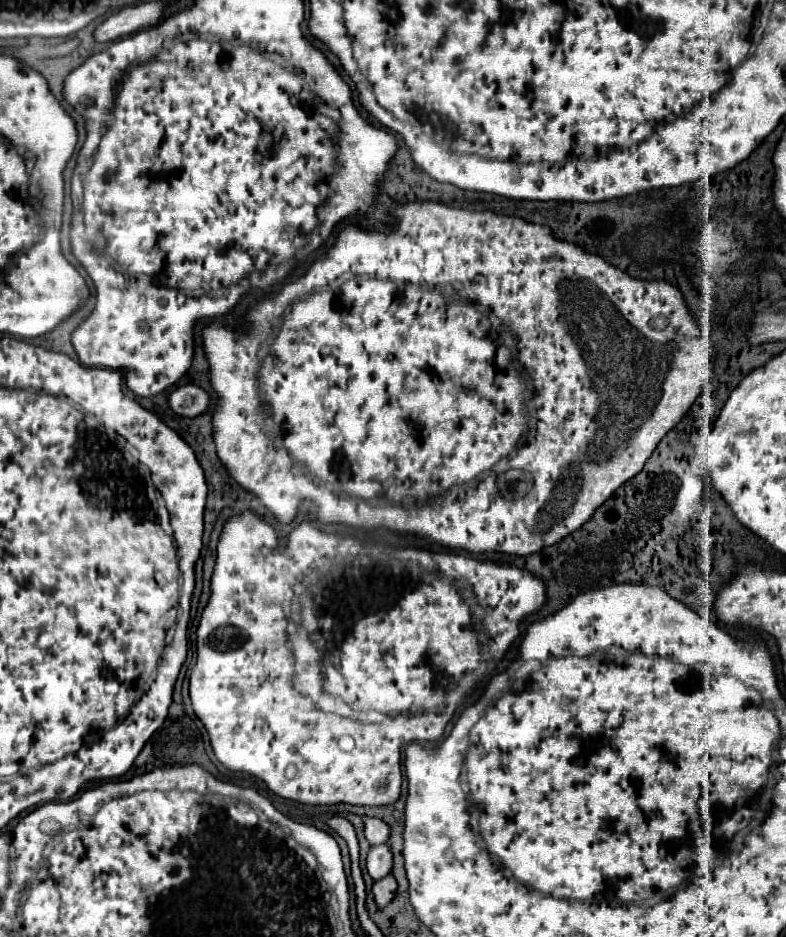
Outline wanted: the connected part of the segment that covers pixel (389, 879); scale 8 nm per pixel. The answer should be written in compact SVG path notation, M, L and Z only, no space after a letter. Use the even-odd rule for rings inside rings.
M386 874L384 878L376 880L374 886L372 886L372 892L374 892L374 900L376 900L376 904L378 904L380 908L384 908L384 906L394 898L396 888L398 888L398 884L396 884L396 878L394 878L392 874Z

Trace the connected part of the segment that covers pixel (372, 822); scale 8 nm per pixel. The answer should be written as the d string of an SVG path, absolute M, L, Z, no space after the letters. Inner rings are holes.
M364 818L364 830L366 830L366 840L370 844L384 844L388 842L390 836L390 826L380 820L380 818Z

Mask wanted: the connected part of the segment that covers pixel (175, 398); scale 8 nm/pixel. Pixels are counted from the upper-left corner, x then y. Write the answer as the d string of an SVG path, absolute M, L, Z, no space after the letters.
M186 384L186 386L180 386L168 394L168 406L178 416L194 418L208 410L210 398L202 388L194 386L194 384Z

